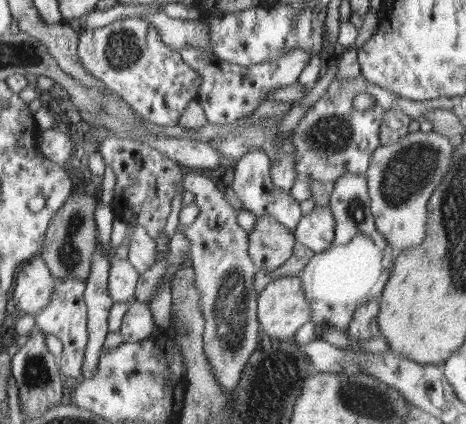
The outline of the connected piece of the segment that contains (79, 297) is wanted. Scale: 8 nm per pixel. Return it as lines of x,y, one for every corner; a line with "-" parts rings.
80,278
56,279
56,285
52,290
48,306
34,315
35,326
46,334
52,334
63,344
63,352
57,358
62,375
75,377
79,380
84,377
83,365
86,364
85,351
88,342
85,290
86,282

